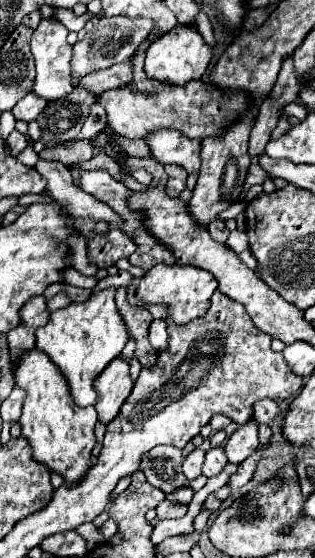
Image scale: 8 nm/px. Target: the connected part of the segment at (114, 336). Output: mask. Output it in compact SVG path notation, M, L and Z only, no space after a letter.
M110 287L92 293L86 303L72 303L66 309L58 309L50 315L48 325L36 331L36 349L46 353L60 369L78 407L96 405L98 393L92 383L100 371L104 371L106 365L120 355L128 341L128 329L116 309L114 293L116 289Z

